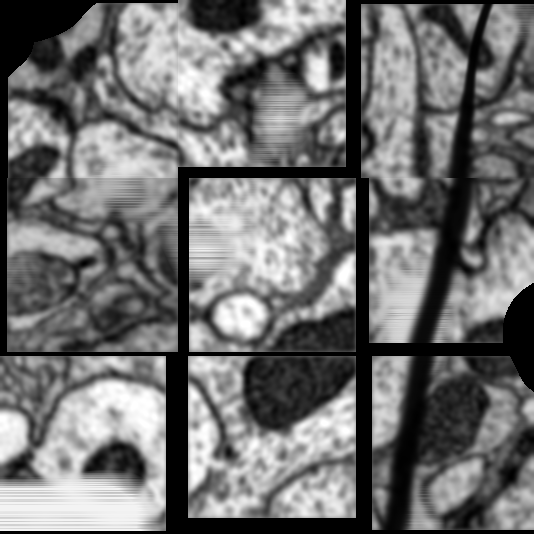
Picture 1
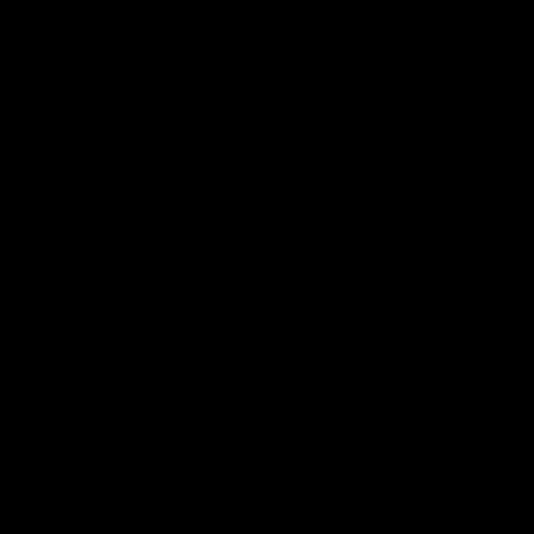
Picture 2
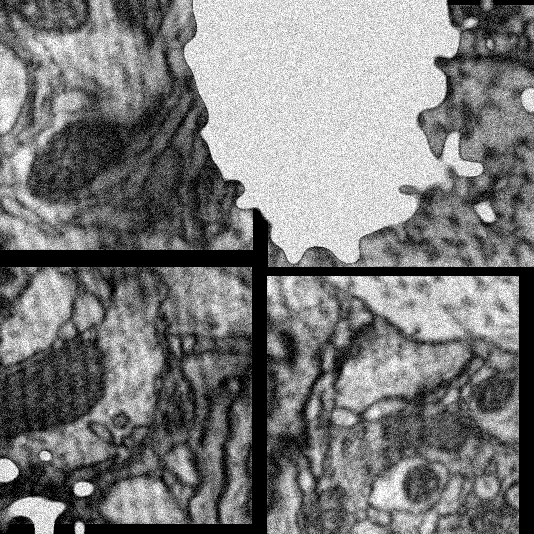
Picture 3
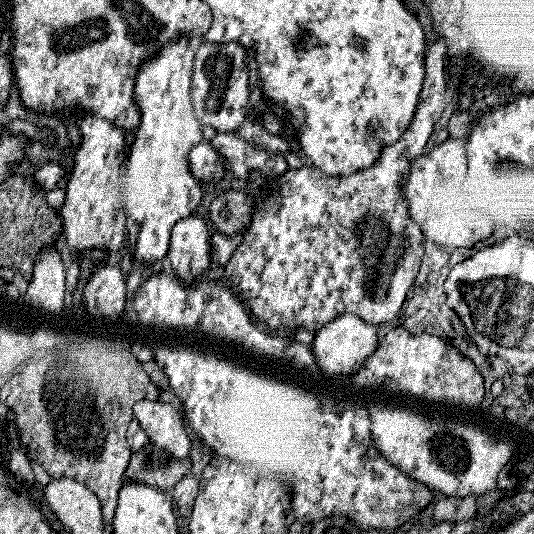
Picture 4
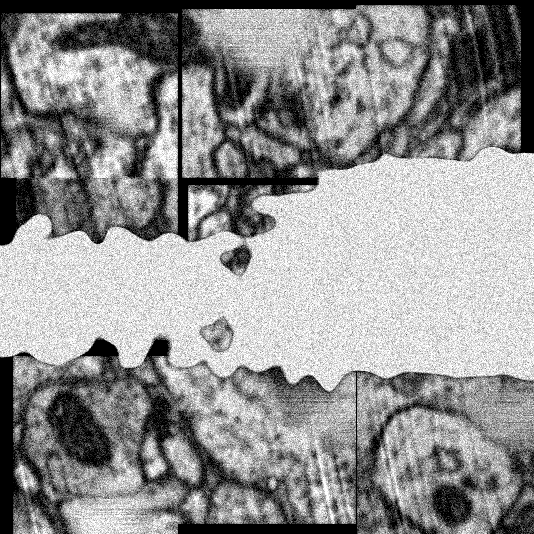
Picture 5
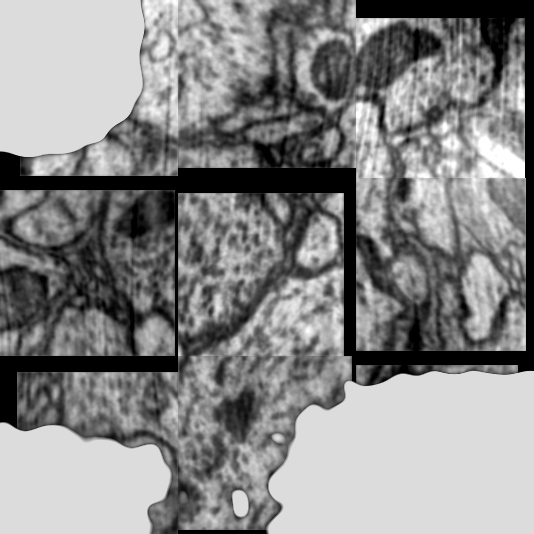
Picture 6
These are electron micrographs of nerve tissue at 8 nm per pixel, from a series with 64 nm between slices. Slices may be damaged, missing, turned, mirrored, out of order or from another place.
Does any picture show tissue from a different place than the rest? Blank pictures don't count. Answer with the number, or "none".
3

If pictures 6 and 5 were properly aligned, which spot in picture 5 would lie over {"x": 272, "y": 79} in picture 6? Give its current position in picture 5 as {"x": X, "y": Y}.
{"x": 288, "y": 90}

